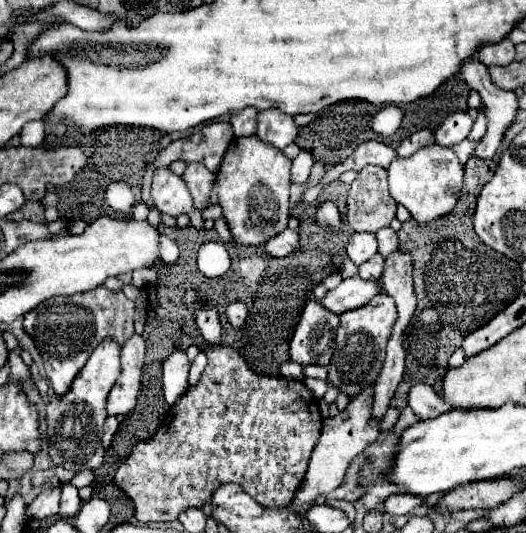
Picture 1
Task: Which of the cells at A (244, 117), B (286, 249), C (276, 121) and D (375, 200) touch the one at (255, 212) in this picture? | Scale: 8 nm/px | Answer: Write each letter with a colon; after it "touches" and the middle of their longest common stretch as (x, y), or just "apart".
A: touches (245, 136)
B: touches (274, 236)
C: touches (267, 143)
D: apart

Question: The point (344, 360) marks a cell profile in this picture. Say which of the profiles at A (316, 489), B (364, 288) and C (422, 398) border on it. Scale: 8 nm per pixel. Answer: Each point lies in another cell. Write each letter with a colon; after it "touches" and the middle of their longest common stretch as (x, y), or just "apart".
A: touches (361, 392)
B: touches (360, 306)
C: apart

